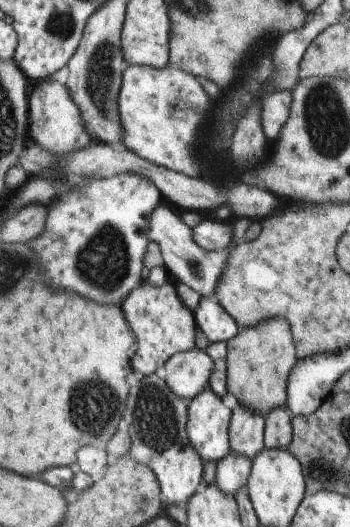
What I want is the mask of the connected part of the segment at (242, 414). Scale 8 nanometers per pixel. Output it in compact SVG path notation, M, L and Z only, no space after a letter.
M238 402L229 424L230 450L240 456L256 458L265 448L265 416Z

